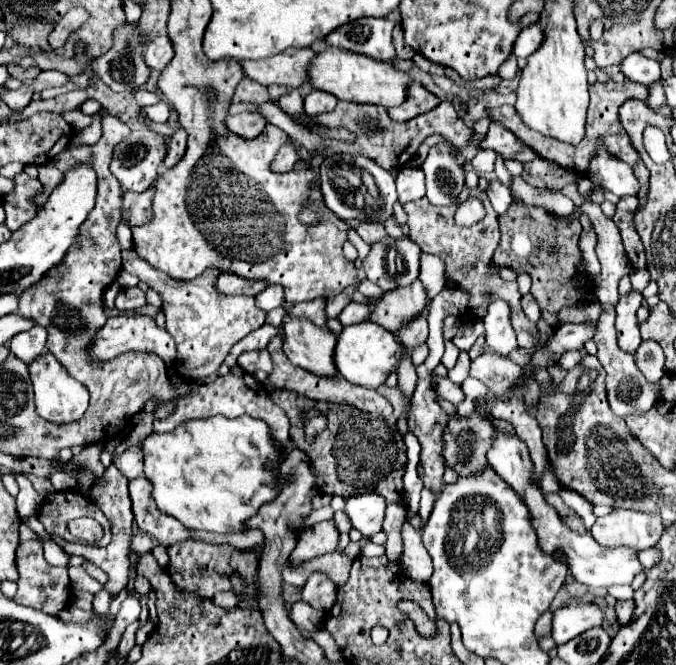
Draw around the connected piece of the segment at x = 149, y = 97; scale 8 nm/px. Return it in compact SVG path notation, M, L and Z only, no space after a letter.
M140 89L135 93L135 101L140 107L151 106L158 103L160 97L157 93L150 92L145 89Z

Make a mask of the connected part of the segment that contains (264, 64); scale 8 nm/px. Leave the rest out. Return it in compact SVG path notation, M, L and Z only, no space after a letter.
M288 49L280 55L260 59L260 61L240 61L248 79L270 85L284 85L288 89L298 89L308 83L308 67L314 59L314 51L304 49Z

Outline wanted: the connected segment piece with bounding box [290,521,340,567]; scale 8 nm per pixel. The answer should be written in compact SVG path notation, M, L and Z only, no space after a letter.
M322 521L304 529L300 533L296 549L290 555L290 565L298 567L314 557L334 551L338 547L338 539L340 539L340 533L332 521Z

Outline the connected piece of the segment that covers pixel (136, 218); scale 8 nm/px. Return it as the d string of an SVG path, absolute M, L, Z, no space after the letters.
M154 187L146 189L142 193L124 191L124 195L122 195L122 217L128 219L130 227L152 221L152 195L154 195Z

